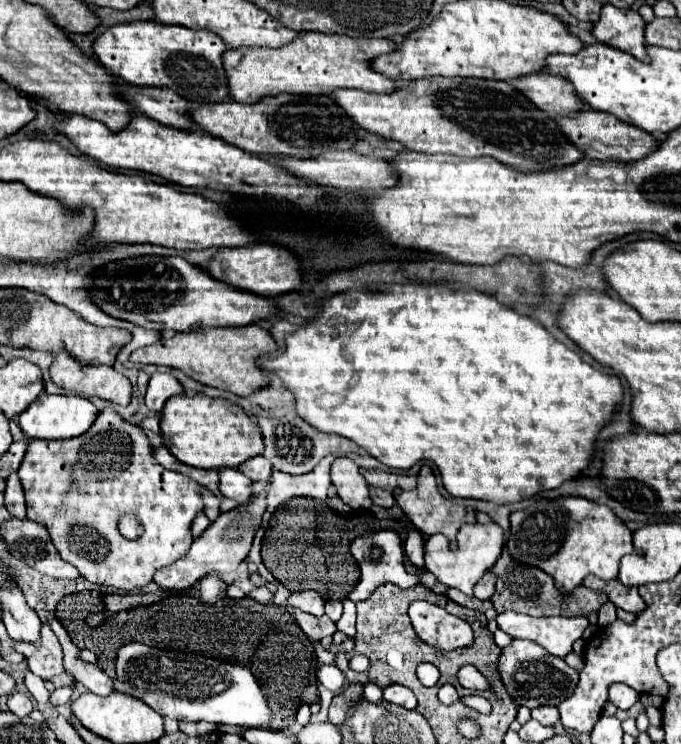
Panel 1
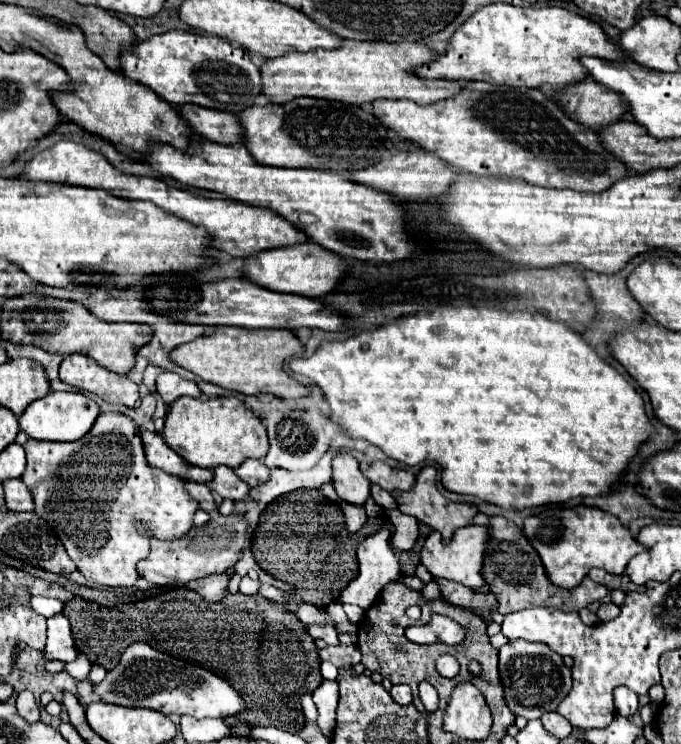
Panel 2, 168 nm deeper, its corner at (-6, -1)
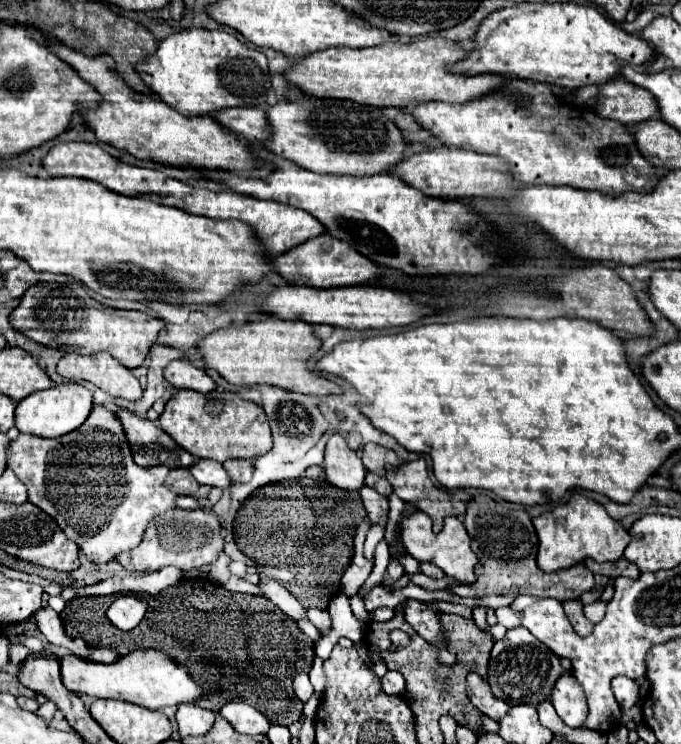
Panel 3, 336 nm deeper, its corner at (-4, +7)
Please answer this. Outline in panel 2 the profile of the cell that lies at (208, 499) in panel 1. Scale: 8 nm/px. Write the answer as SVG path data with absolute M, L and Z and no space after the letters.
M188 481L188 483L184 483L184 489L186 489L188 495L200 505L200 509L204 509L206 513L214 513L214 511L216 511L216 503L214 503L214 499L212 499L212 491L210 491L204 483Z

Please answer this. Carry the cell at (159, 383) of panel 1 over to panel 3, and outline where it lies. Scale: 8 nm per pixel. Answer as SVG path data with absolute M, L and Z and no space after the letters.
M172 361L170 365L166 365L164 379L176 389L192 389L198 393L210 393L216 387L202 369L196 369L188 361Z

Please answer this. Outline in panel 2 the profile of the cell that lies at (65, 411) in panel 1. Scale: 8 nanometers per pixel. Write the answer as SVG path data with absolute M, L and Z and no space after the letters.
M50 391L46 397L30 403L26 411L20 415L20 429L38 441L76 441L84 437L94 425L100 409L98 405L86 397L84 393L54 393Z

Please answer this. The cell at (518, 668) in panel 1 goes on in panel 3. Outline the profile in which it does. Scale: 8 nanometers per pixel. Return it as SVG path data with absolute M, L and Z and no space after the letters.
M514 627L508 629L506 637L494 643L492 655L490 655L490 667L488 667L488 685L492 693L506 701L508 705L540 705L542 701L550 699L550 693L556 685L556 681L564 675L564 667L560 665L558 655L546 647L542 641L538 641L528 629Z

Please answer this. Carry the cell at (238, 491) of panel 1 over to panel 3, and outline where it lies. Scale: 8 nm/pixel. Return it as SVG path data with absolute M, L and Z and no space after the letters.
M200 459L194 463L194 467L190 467L190 473L200 485L210 485L210 487L220 487L220 489L228 489L232 485L226 469L218 461Z

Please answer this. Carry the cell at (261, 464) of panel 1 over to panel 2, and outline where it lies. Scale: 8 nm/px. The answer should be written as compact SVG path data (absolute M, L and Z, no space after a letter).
M250 459L250 461L242 463L238 469L234 469L234 473L236 473L244 483L248 483L250 487L256 487L256 485L262 485L262 483L268 479L270 469L264 467L262 461Z

